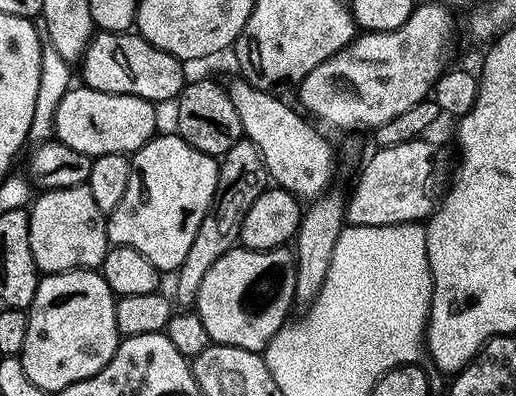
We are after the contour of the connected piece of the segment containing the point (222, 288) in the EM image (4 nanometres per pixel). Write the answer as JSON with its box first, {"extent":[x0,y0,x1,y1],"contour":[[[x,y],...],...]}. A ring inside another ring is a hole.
{"extent":[195,246,297,353],"contour":[[[234,246],[199,282],[195,301],[195,311],[203,318],[210,341],[214,344],[239,346],[243,350],[264,353],[265,347],[275,338],[275,334],[290,319],[289,311],[295,308],[297,299],[297,257],[288,247],[272,248],[266,252],[256,252],[244,246]]]}

